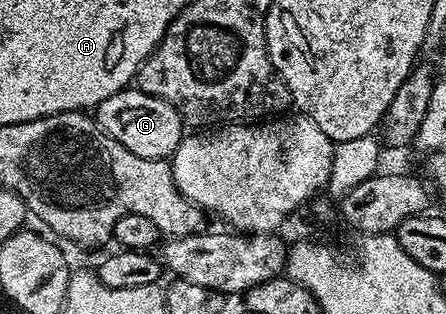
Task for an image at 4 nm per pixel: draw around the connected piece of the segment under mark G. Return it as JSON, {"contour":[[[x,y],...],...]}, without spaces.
{"contour":[[[127,88],[108,96],[108,100],[96,108],[96,121],[103,132],[112,136],[112,140],[124,144],[128,152],[145,158],[169,159],[184,137],[182,113],[172,104],[148,96],[137,88]]]}

